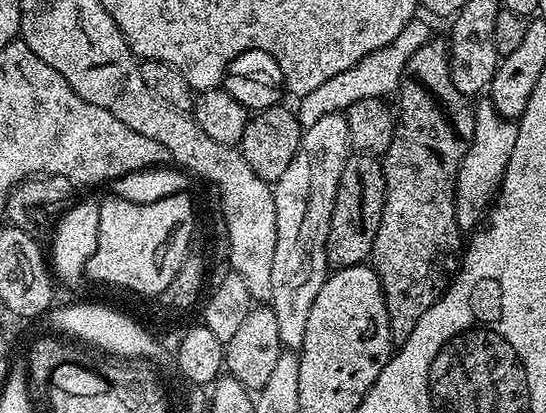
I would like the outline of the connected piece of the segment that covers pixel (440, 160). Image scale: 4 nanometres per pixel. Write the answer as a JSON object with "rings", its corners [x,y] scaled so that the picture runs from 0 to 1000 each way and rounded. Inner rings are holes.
{"rings":[[[769,211],[729,215],[740,225],[740,254],[729,264],[718,339],[700,378],[703,504],[678,620],[700,690],[718,828],[725,835],[758,806],[773,758],[819,705],[824,659],[844,615],[846,562],[835,542],[835,421],[848,380],[835,327],[806,288],[806,269],[784,249],[784,230]]]}

